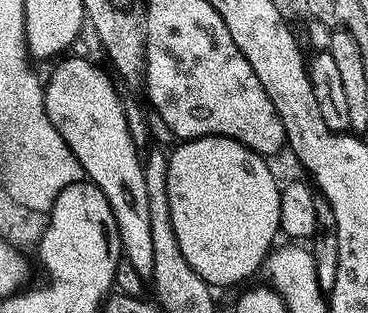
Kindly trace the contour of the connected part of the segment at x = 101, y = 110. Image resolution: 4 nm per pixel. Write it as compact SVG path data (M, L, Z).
M71 60L55 72L53 108L67 145L75 151L75 157L82 164L90 183L99 187L115 208L119 228L123 231L126 259L135 267L132 269L139 274L154 273L154 224L149 172L143 169L143 160L135 145L137 136L133 131L132 117L127 114L114 82L97 65L87 60Z

